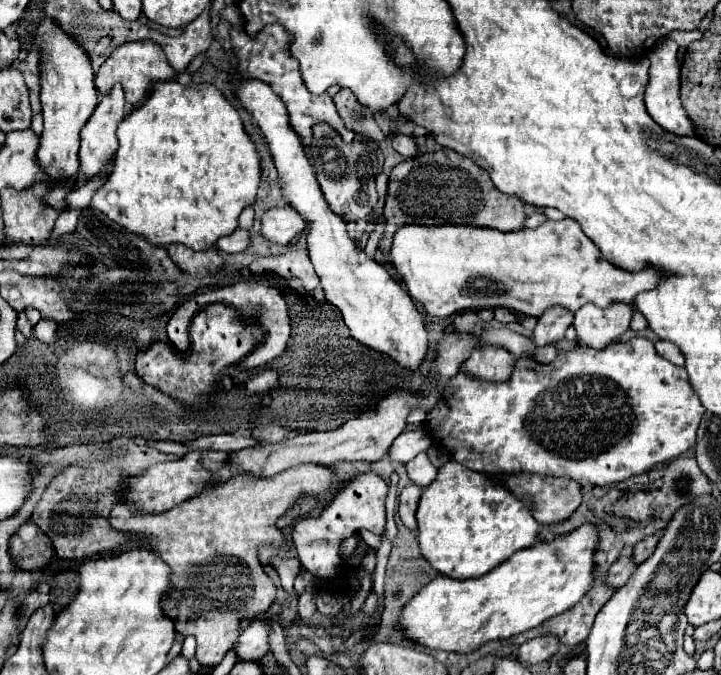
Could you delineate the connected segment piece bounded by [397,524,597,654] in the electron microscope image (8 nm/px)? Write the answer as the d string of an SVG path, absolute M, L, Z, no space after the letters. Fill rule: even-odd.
M581 526L553 542L519 550L495 570L469 580L435 576L401 610L397 628L409 640L445 652L469 654L495 640L507 640L575 606L593 584L597 528Z

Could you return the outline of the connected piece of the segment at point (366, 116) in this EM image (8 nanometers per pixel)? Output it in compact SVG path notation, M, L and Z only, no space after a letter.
M339 90L339 94L333 98L339 116L343 116L345 126L365 138L371 140L385 140L385 134L381 132L381 128L375 122L375 116L371 110L367 110L365 106L361 106L351 90Z

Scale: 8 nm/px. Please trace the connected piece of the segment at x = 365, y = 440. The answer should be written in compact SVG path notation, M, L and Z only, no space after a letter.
M391 392L383 400L379 400L371 410L361 414L359 418L347 420L347 424L327 430L327 432L317 432L317 430L299 430L299 434L293 434L291 438L277 442L277 444L267 444L267 446L253 446L253 448L243 448L239 452L229 452L231 466L235 466L237 472L241 474L251 474L257 478L267 478L273 474L279 474L291 466L299 464L335 464L339 460L365 460L365 462L377 462L393 444L393 440L405 430L407 426L407 414L411 404L419 402L419 398L411 392Z

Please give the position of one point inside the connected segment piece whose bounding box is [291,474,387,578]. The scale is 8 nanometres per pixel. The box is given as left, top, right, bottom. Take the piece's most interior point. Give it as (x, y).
(360, 503)

